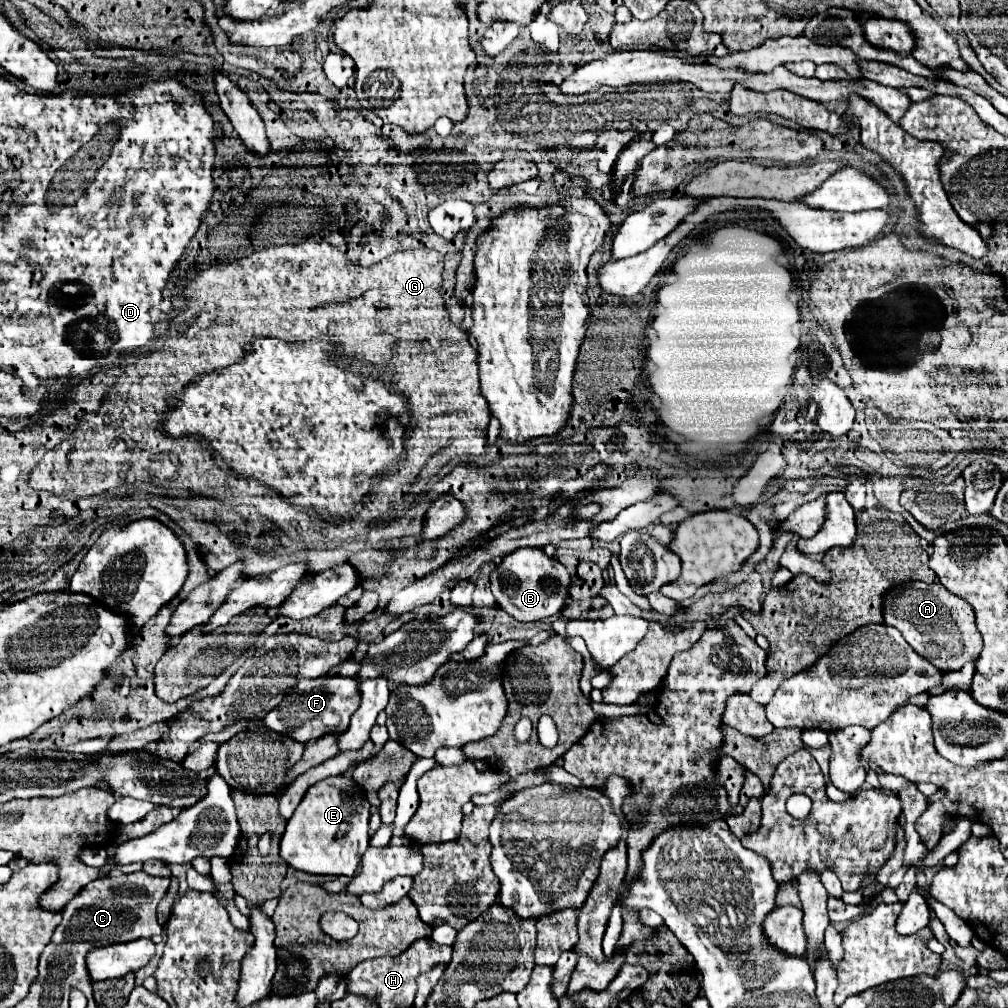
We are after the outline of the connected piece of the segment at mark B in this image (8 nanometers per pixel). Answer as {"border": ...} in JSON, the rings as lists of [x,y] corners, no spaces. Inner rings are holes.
{"border":[[[521,548],[503,556],[501,564],[491,572],[491,590],[497,604],[521,622],[543,620],[547,616],[559,614],[567,604],[567,588],[571,584],[569,572],[557,558],[549,558],[543,548]]]}

